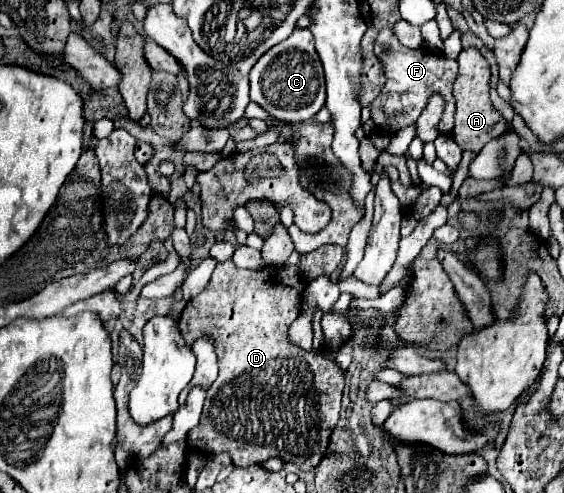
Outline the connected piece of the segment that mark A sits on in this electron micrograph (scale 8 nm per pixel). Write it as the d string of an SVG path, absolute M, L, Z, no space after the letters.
M476 47L464 49L458 55L458 77L454 81L454 99L456 99L456 125L454 125L454 141L468 151L478 153L490 139L500 137L508 123L500 115L500 111L490 101L490 63Z

